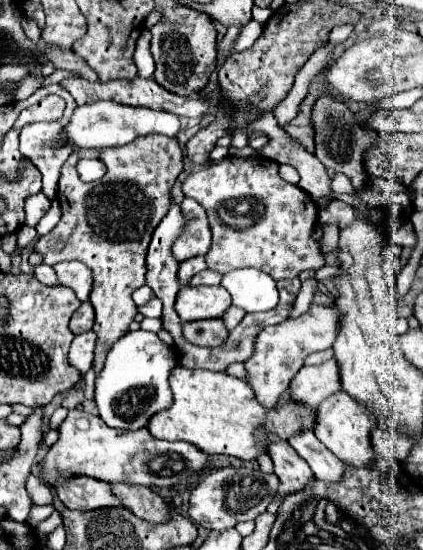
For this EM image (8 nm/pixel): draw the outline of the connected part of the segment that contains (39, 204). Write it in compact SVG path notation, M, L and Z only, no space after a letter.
M35 193L35 195L27 197L25 199L25 215L27 215L25 223L35 227L41 221L41 217L49 211L49 207L51 207L51 201L43 193Z

